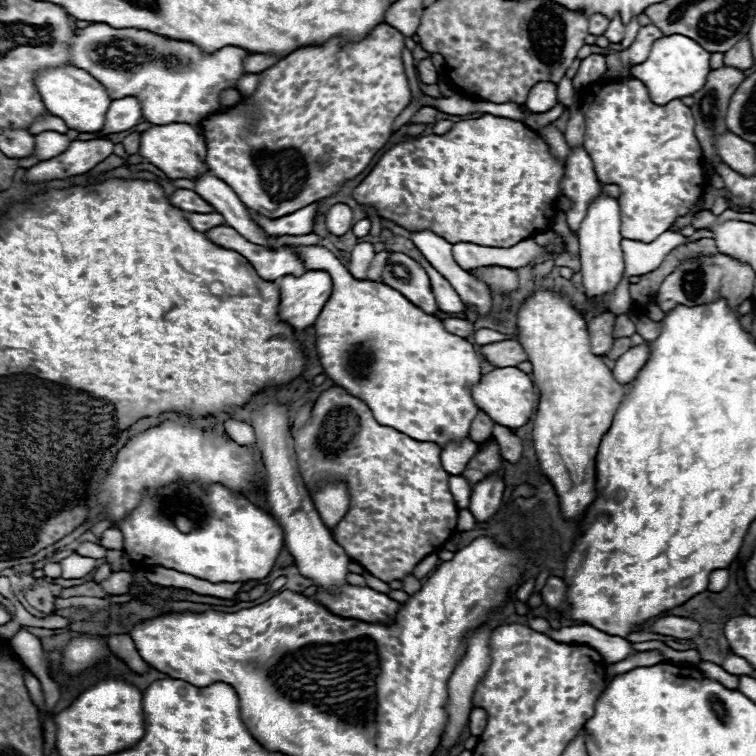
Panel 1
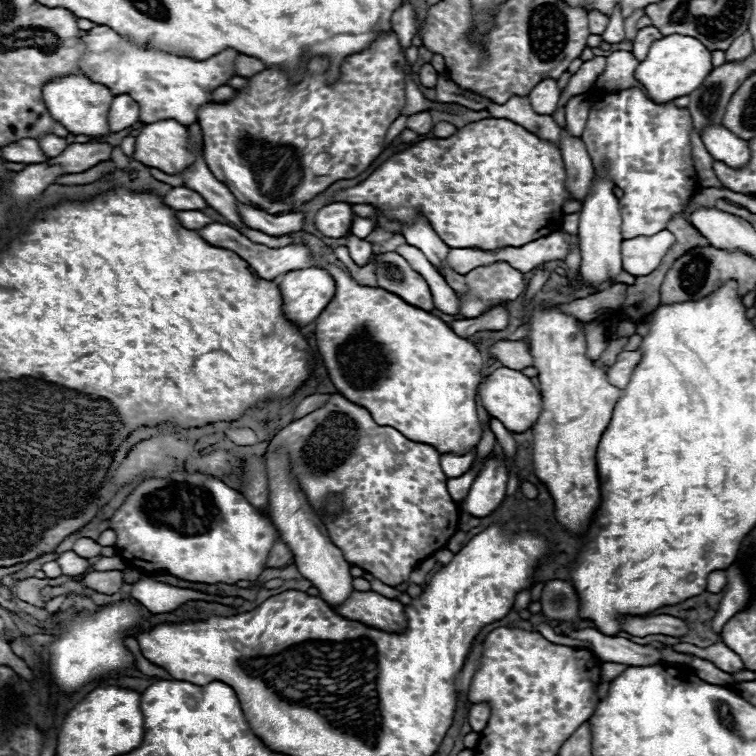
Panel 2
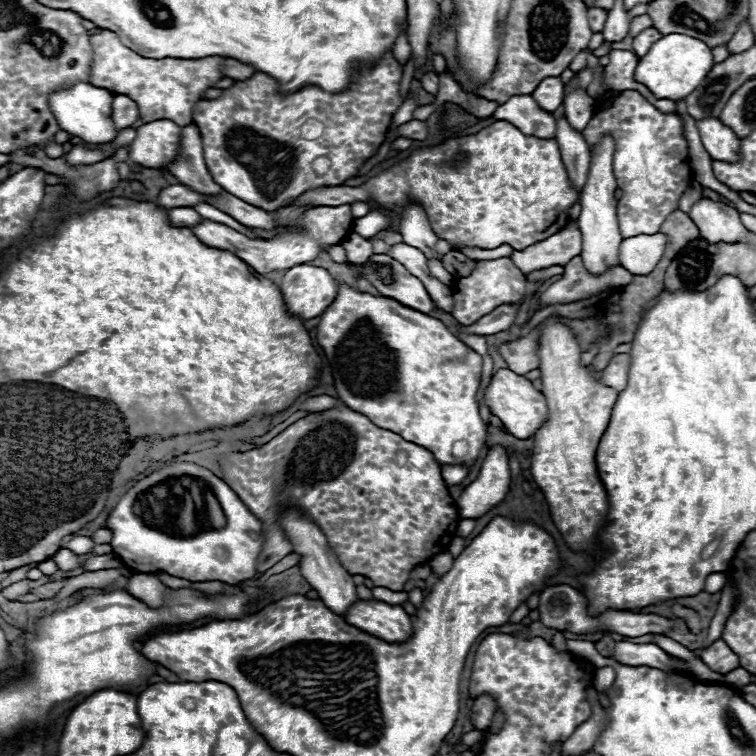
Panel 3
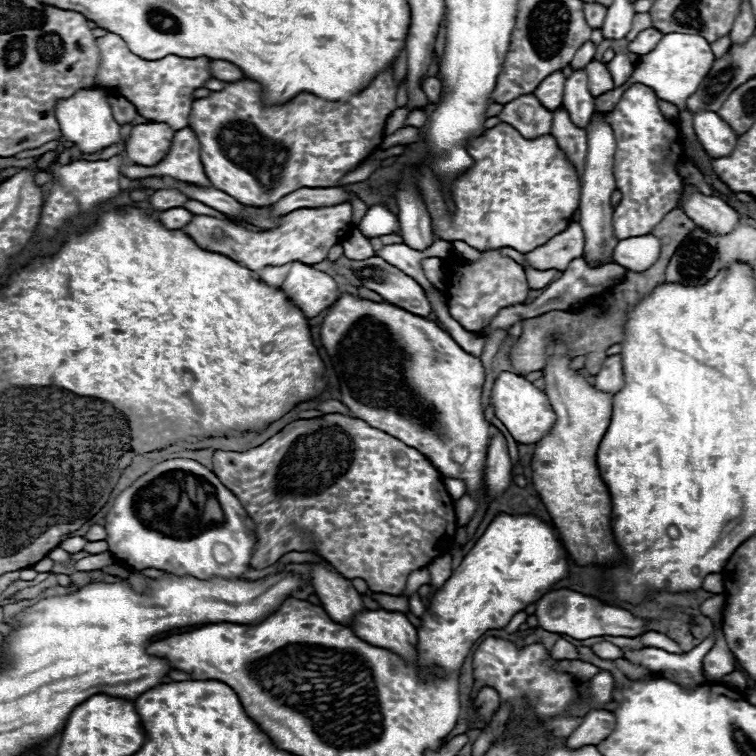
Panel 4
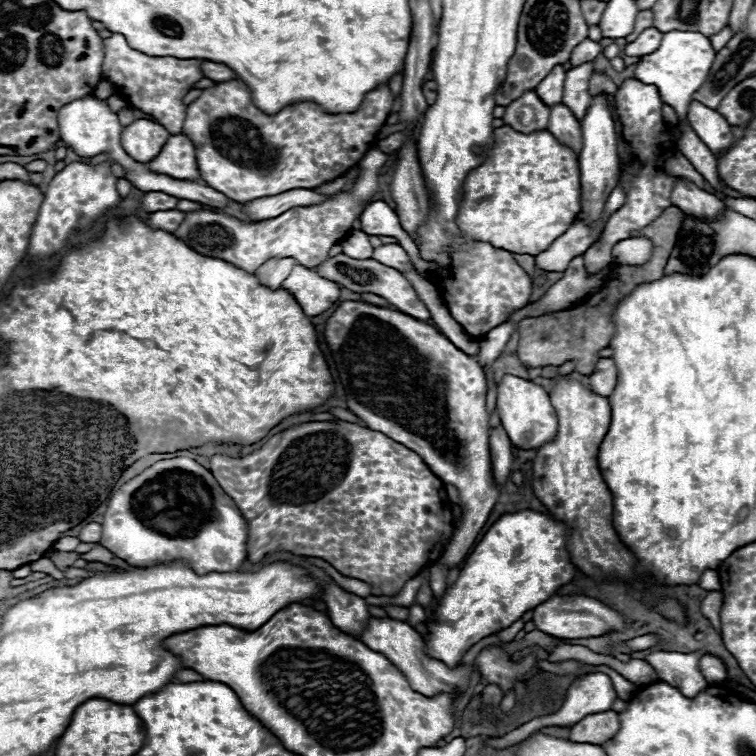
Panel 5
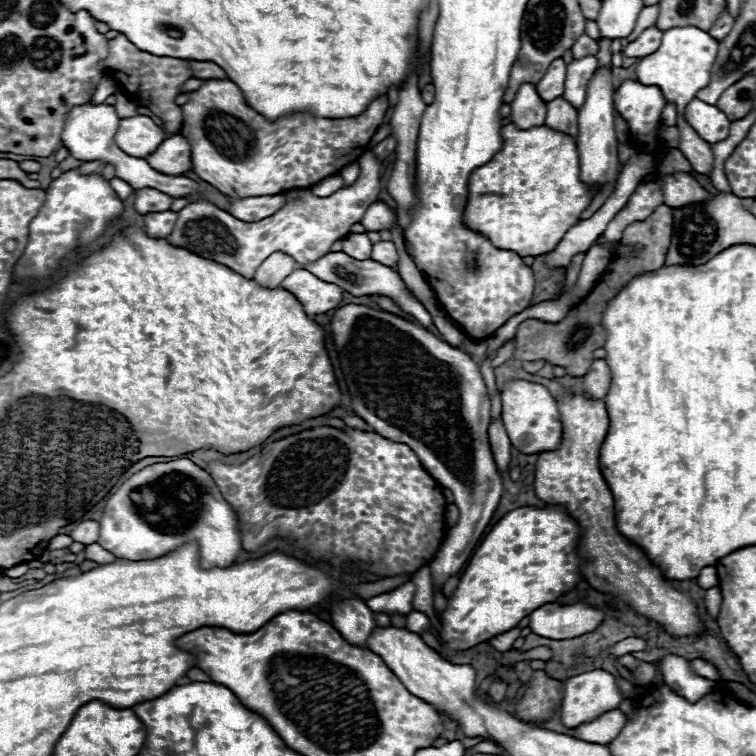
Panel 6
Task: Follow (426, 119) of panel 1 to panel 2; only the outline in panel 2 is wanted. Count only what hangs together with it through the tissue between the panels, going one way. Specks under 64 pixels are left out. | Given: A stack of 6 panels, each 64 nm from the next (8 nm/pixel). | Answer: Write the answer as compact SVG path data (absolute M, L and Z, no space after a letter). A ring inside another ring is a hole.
M418 112L406 120L406 128L416 132L418 136L424 136L428 134L428 122L430 122L430 112Z

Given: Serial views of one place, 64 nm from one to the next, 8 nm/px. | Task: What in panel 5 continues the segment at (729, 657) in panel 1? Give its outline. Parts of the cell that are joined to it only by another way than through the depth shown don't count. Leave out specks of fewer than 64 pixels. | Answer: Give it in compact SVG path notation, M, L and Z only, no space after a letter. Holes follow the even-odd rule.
M702 656L700 658L700 672L708 682L722 682L726 680L726 666L716 656Z

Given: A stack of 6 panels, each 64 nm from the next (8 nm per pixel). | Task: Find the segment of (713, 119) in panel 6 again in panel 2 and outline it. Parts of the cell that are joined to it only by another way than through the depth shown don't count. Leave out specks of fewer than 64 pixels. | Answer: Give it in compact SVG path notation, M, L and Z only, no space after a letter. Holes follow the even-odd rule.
M710 124L702 132L702 142L714 160L720 160L732 168L742 168L750 160L750 150L746 140L738 138L724 126Z

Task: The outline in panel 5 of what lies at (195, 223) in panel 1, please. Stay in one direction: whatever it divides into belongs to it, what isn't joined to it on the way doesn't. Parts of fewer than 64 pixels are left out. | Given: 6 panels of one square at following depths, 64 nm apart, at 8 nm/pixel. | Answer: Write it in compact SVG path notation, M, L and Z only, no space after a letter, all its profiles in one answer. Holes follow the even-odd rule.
M162 210L162 212L152 212L148 216L148 224L154 230L162 230L162 232L174 232L178 228L178 222L182 222L182 214L178 210Z

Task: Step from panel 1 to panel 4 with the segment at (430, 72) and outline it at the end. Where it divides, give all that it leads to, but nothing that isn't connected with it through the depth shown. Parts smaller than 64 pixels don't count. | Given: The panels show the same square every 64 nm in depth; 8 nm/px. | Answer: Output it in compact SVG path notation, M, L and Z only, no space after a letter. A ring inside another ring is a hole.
M426 78L426 80L422 82L422 90L424 90L424 94L428 96L428 102L430 102L430 104L436 104L436 102L440 100L442 84L440 84L438 78Z

